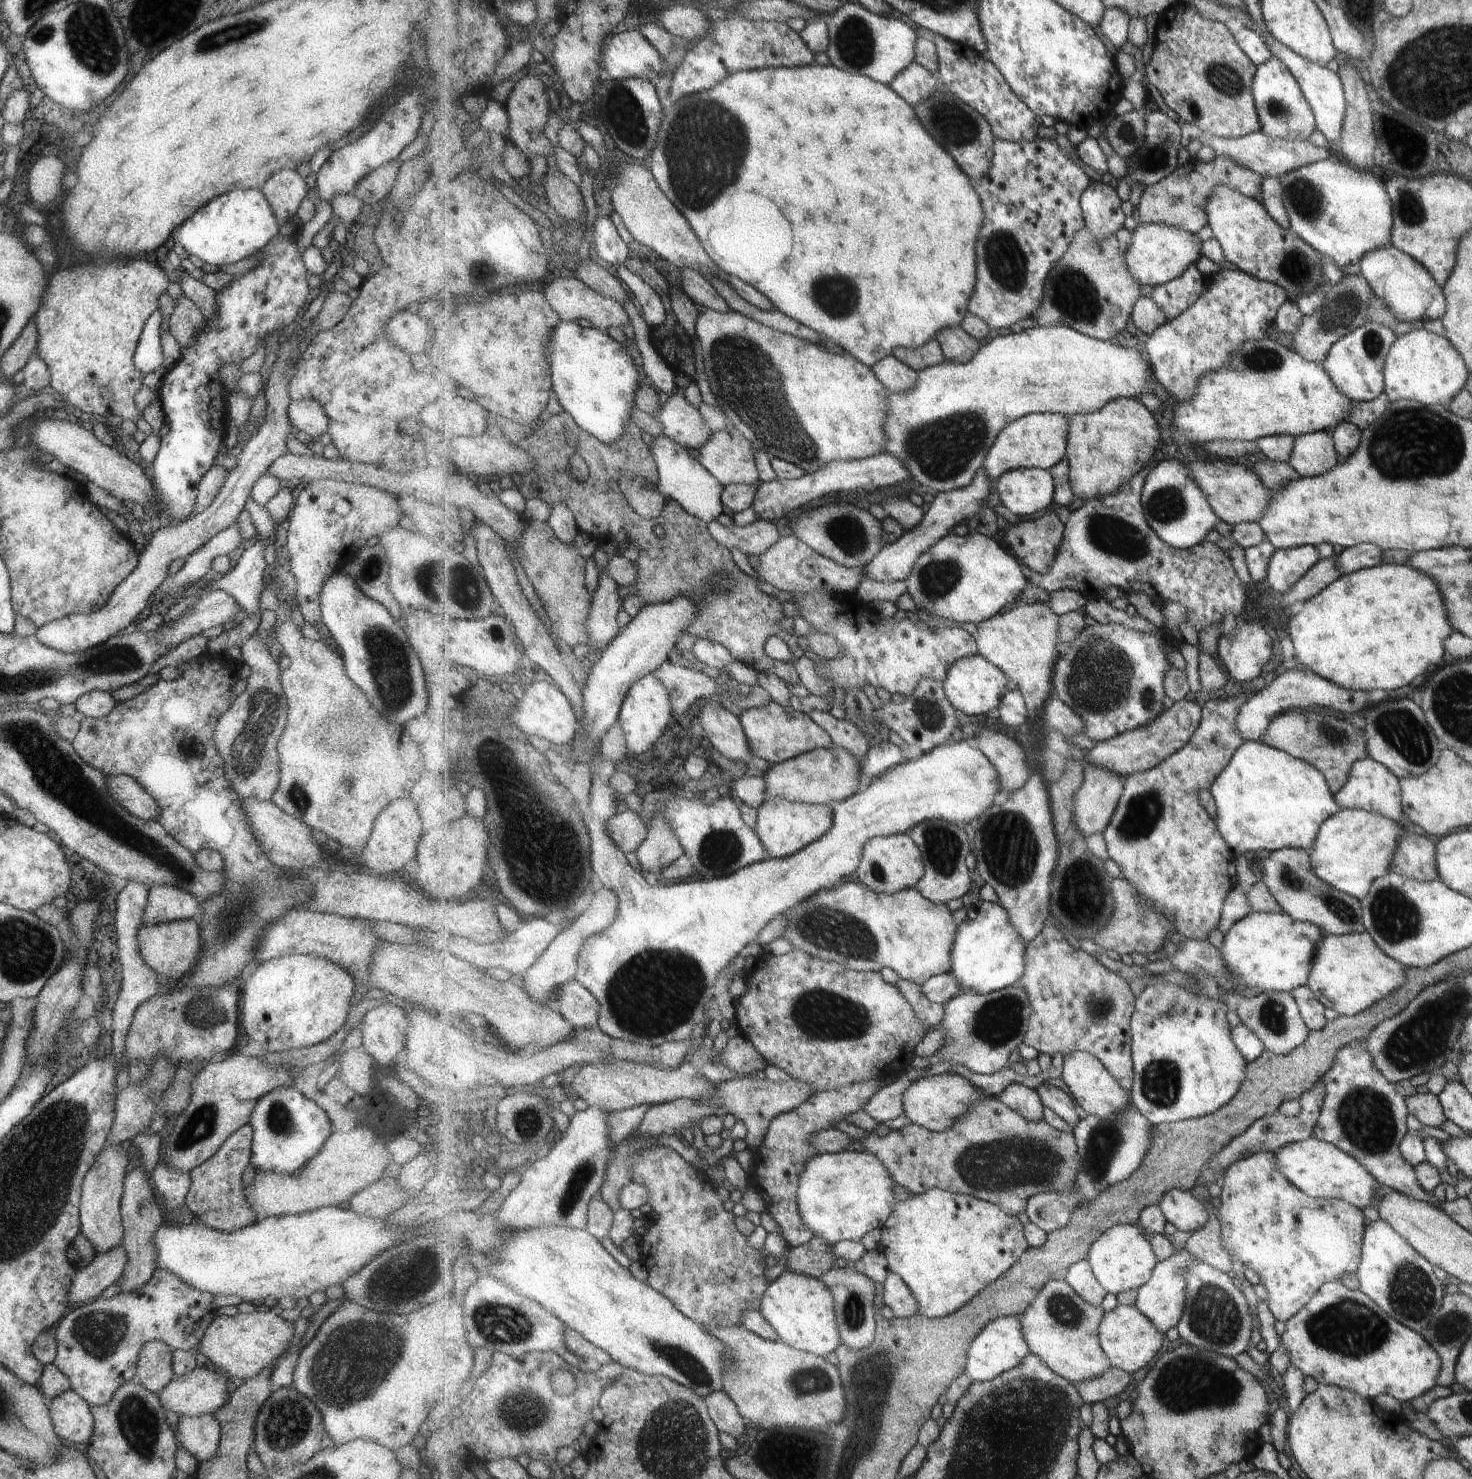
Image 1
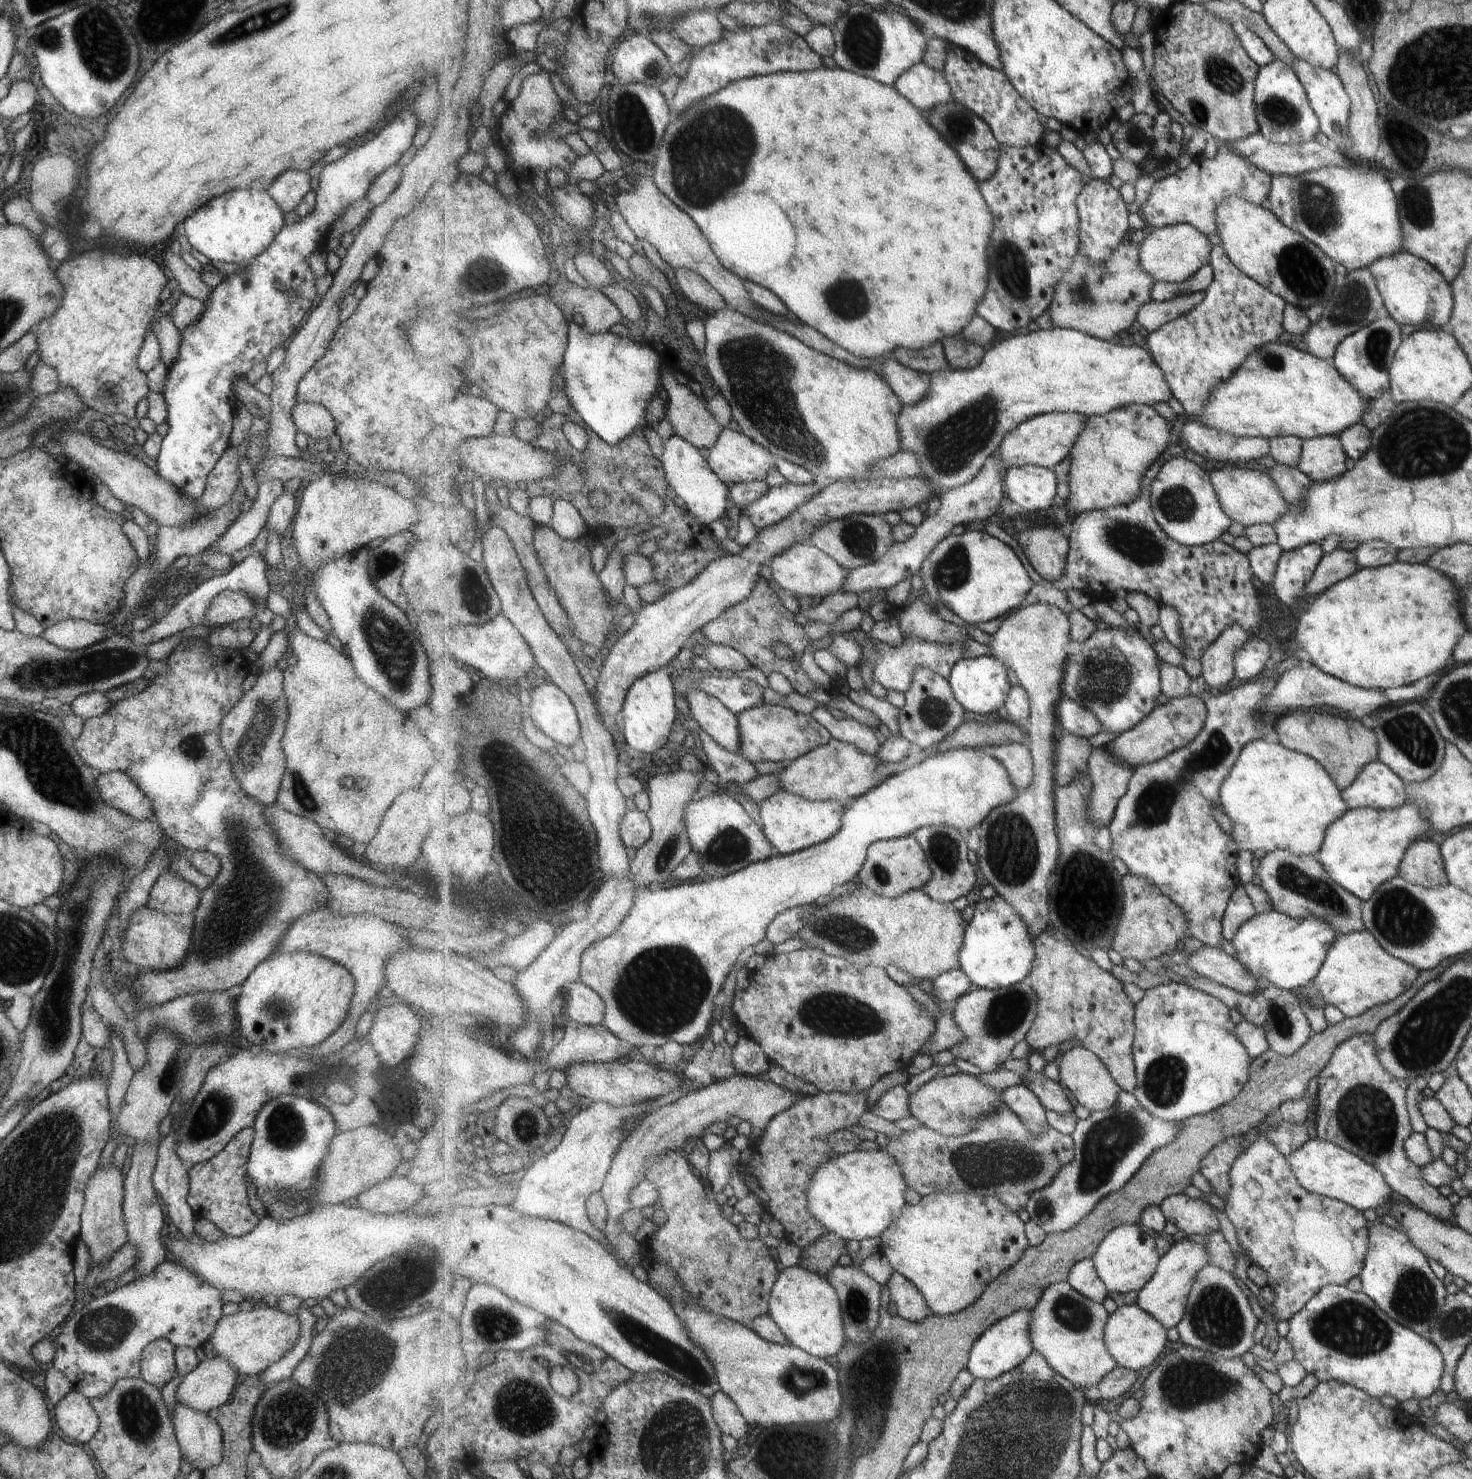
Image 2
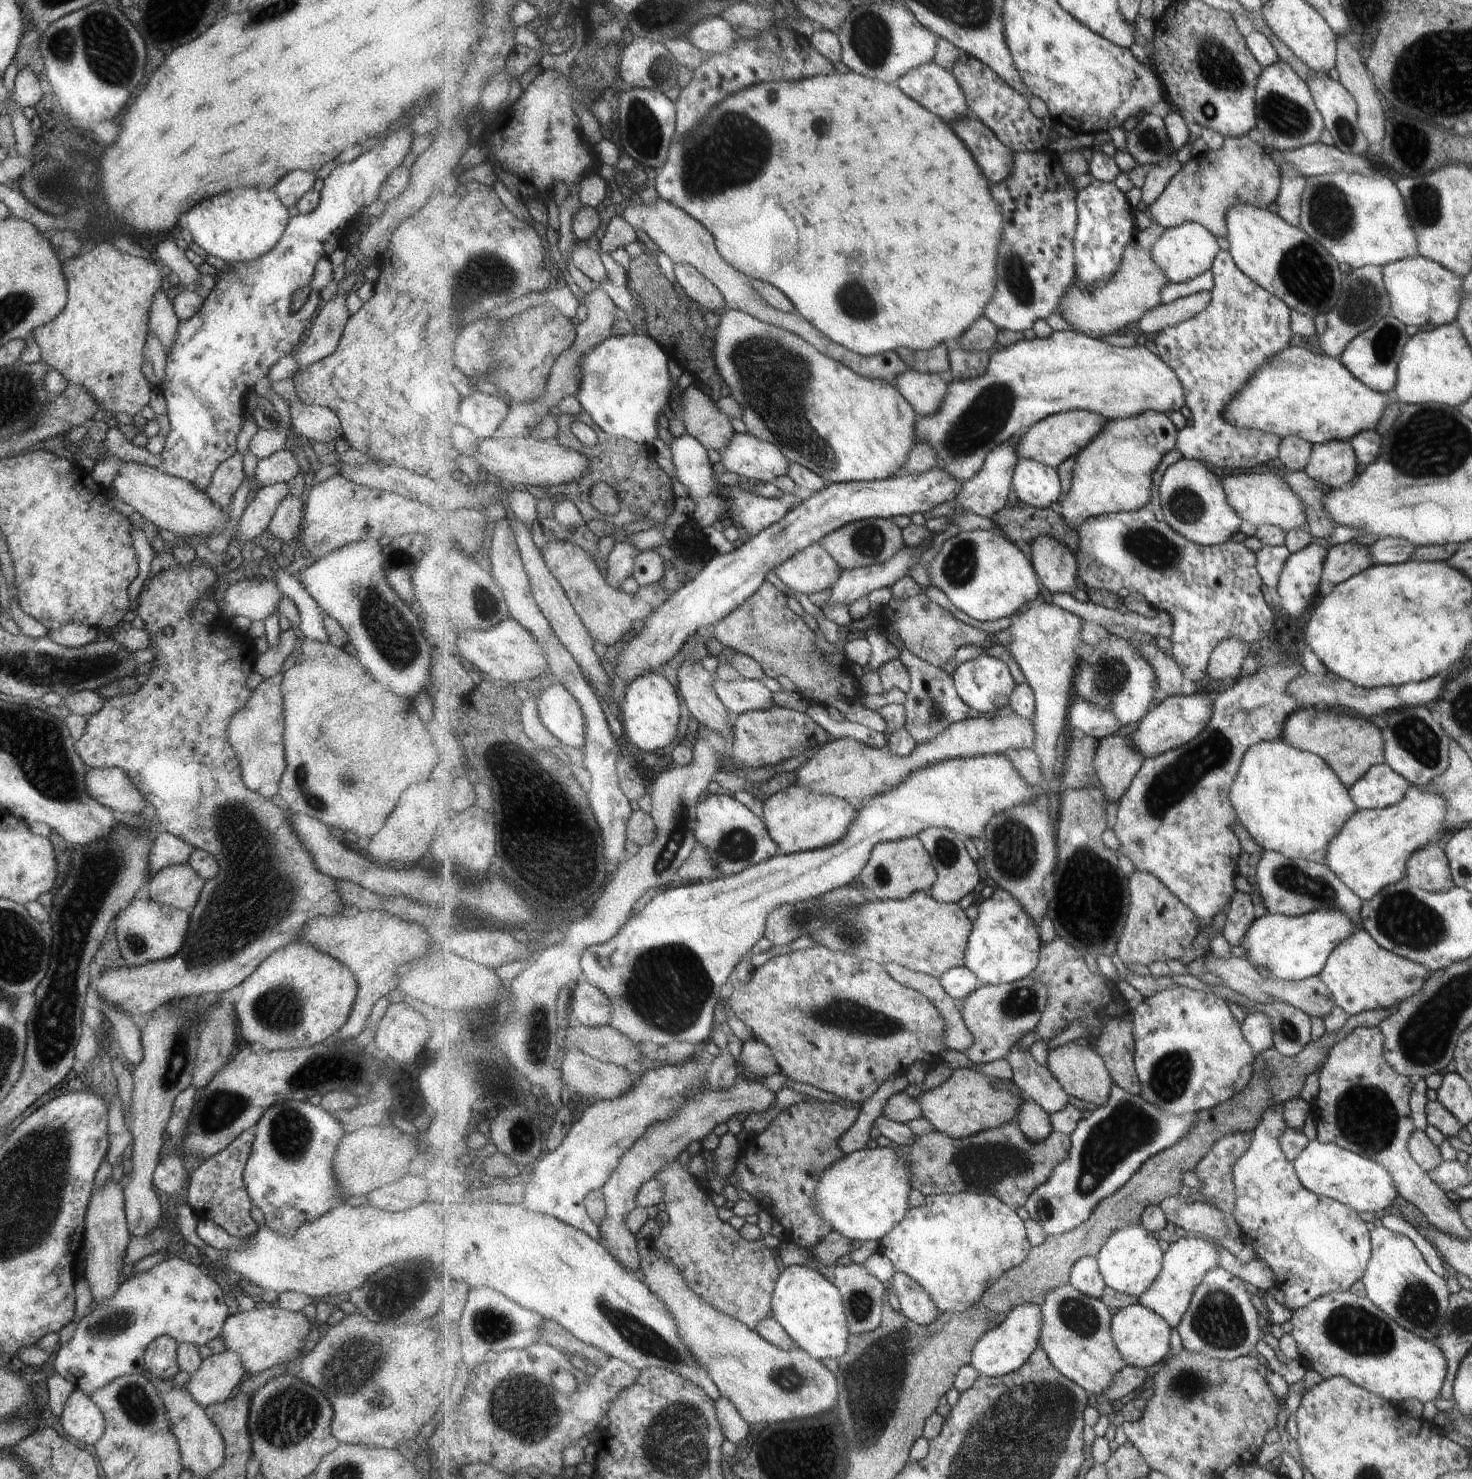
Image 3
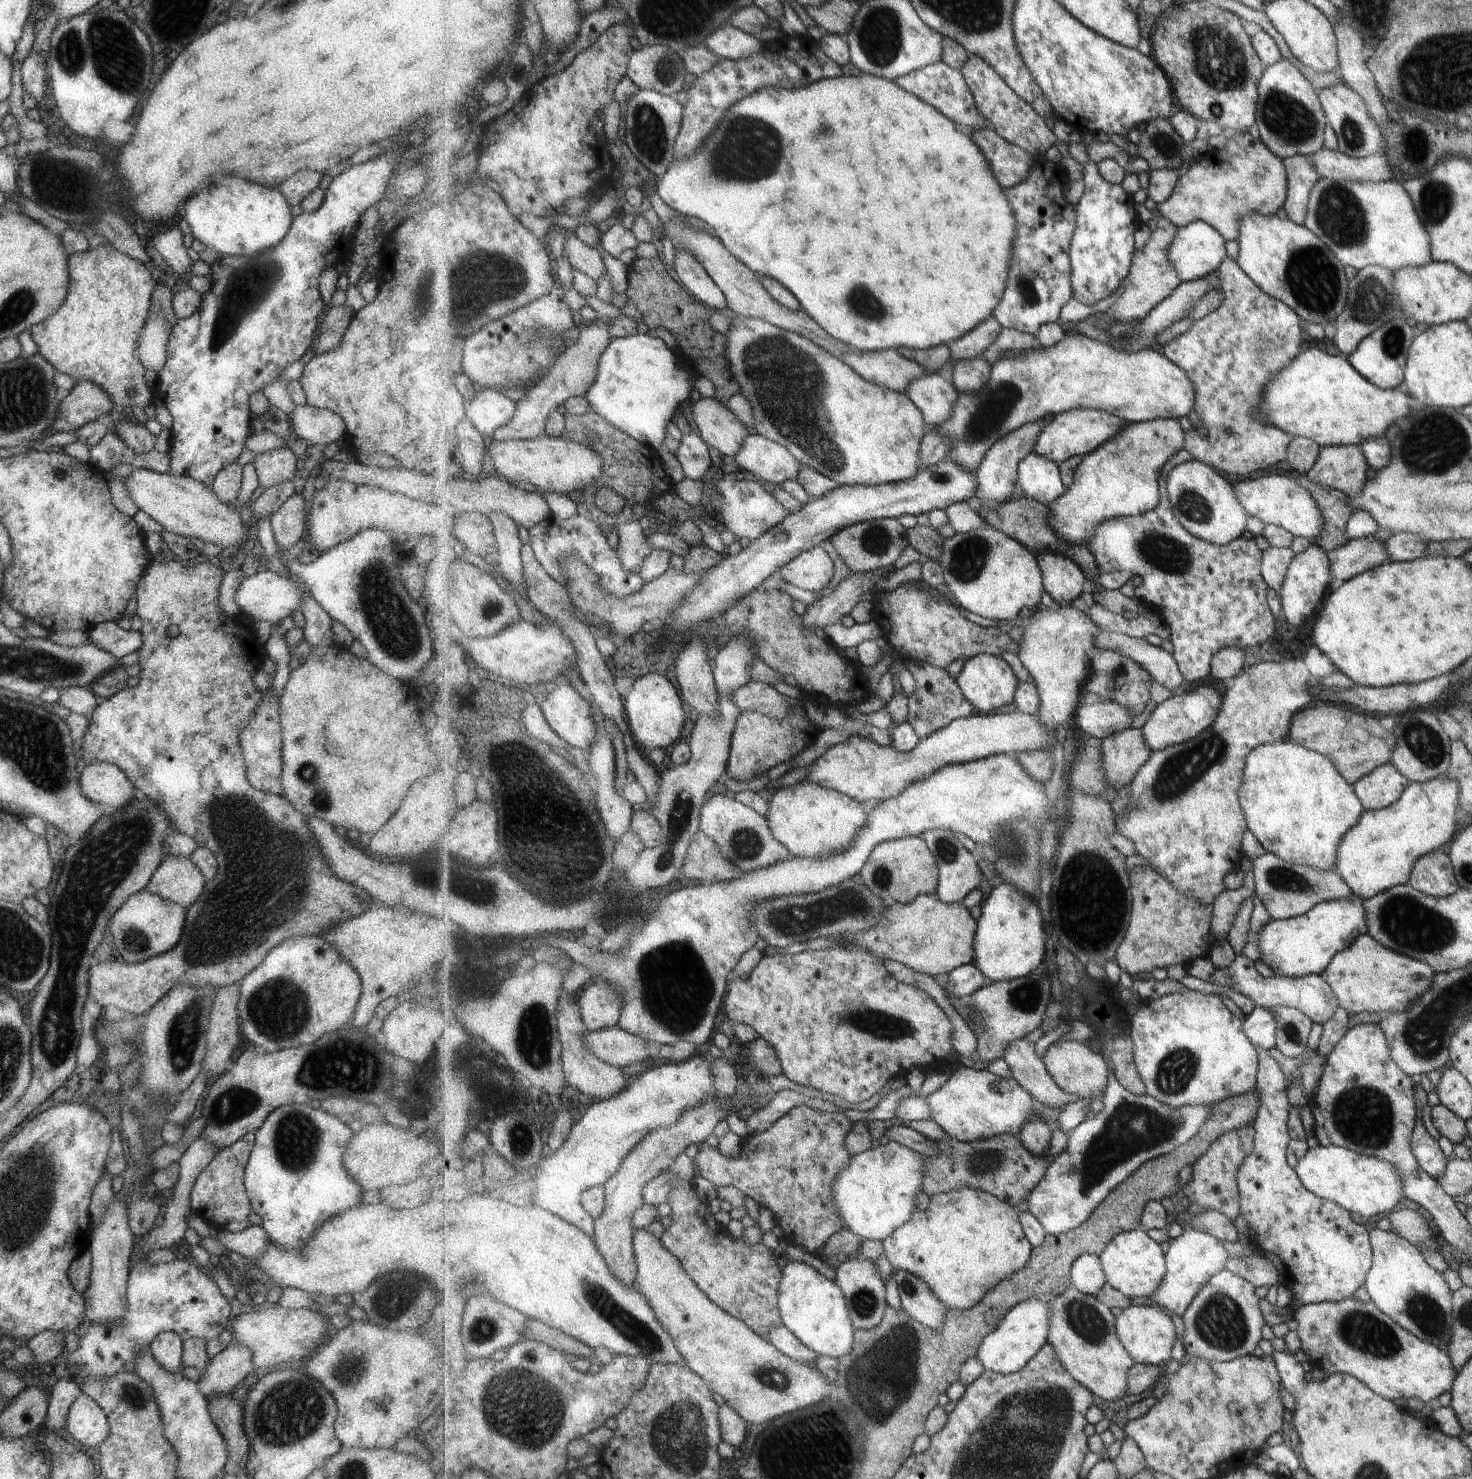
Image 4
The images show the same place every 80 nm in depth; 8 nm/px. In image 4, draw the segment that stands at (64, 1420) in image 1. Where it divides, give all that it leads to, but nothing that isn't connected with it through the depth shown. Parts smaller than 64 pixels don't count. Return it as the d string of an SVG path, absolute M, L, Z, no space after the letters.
M81 1392L66 1414L66 1432L83 1449L98 1446L108 1435L106 1414L92 1398Z

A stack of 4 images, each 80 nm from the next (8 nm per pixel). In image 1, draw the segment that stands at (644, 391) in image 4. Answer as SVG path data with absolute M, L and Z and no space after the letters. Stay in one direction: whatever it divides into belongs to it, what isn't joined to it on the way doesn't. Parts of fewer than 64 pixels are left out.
M562 320L550 337L550 355L554 370L554 390L565 412L569 413L583 430L591 432L593 436L599 436L599 440L607 440L607 444L619 440L625 432L625 424L631 422L636 409L638 410L637 395L645 386L643 380L646 375L632 352L615 340L609 332L603 332L593 326L580 326L576 321Z

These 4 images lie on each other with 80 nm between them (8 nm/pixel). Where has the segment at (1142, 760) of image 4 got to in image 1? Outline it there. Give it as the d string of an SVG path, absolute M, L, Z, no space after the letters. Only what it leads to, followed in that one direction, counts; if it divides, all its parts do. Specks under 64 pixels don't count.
M1091 763L1084 767L1086 782L1075 795L1074 821L1087 837L1095 832L1104 833L1110 826L1125 792L1127 777Z

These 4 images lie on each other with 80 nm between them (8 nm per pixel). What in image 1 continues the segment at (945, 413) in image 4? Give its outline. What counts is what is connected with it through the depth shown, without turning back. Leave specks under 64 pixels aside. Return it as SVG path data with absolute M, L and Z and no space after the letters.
M895 355L888 356L874 364L875 374L891 393L910 393L920 379L919 372L901 362Z

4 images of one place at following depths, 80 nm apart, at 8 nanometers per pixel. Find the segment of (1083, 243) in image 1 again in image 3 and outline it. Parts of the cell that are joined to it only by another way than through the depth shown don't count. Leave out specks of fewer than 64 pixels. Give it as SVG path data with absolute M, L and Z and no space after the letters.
M1152 221L1146 229L1139 231L1138 236L1128 245L1124 253L1122 268L1113 280L1103 288L1096 288L1088 293L1078 287L1078 281L1068 289L1060 305L1060 312L1067 323L1075 326L1081 333L1090 337L1113 334L1129 324L1135 324L1161 304L1161 292L1170 282L1170 278L1156 263L1152 251L1154 244L1162 239L1167 229L1157 221Z

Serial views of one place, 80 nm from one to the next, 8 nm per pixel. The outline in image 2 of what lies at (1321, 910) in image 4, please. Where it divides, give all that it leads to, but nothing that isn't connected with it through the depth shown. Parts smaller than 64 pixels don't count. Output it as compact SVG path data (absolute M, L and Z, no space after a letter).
M1271 910L1257 913L1243 923L1234 934L1231 944L1235 949L1234 957L1237 962L1244 966L1255 980L1266 978L1269 984L1291 992L1312 982L1329 945L1339 935L1340 932L1328 925L1325 919L1309 915L1295 919Z

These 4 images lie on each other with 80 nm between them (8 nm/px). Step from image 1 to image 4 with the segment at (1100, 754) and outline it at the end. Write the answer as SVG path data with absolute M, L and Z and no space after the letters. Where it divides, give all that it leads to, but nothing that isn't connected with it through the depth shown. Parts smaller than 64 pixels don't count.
M1198 686L1193 689L1185 687L1182 691L1174 693L1172 697L1157 705L1143 726L1152 752L1196 739L1202 732L1211 728L1222 711L1224 694L1225 692L1220 692L1215 686Z

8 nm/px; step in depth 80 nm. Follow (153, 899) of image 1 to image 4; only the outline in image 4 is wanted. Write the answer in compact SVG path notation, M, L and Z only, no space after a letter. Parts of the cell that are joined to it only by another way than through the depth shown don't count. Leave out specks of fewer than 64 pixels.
M167 855L160 860L146 890L185 909L201 894L205 881L189 857Z

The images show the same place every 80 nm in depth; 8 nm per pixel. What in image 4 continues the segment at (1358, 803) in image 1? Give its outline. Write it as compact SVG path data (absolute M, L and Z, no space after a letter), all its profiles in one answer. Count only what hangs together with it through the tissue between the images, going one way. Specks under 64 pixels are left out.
M1387 762L1356 780L1352 789L1363 810L1374 811L1393 804L1408 783L1408 780Z

